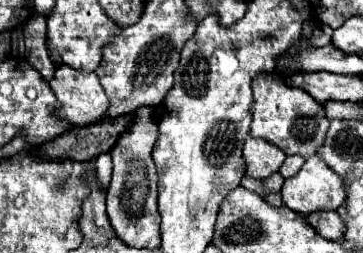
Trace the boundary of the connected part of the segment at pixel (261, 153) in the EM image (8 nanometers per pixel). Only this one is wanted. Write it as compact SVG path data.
M256 137L246 139L242 155L246 159L246 175L254 179L266 179L268 175L276 173L286 159L280 147Z

